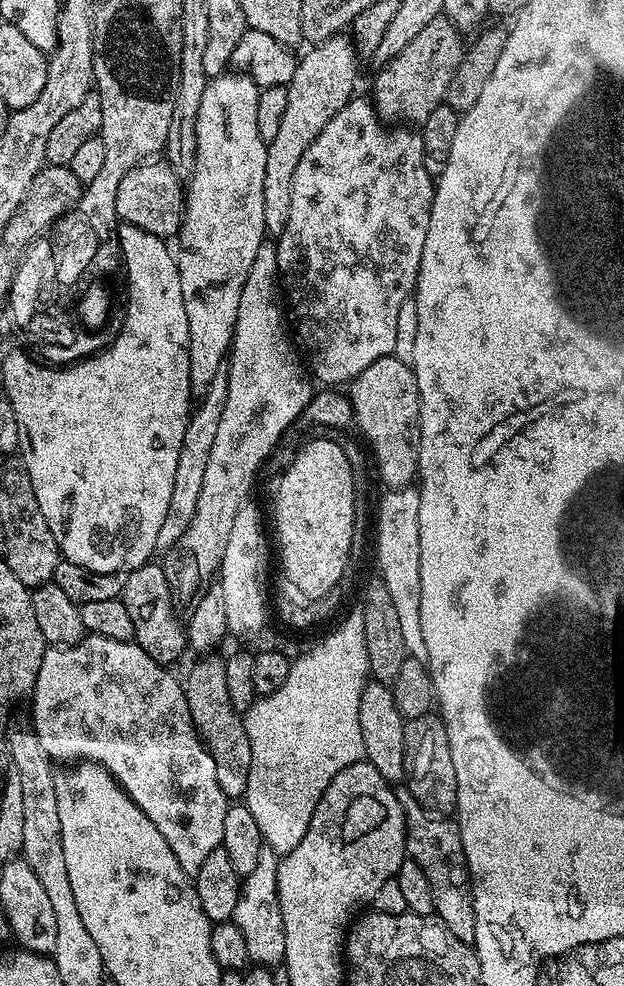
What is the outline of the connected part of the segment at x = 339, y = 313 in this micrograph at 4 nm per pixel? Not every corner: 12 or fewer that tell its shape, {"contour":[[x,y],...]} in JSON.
{"contour":[[353,98],[275,241],[311,375],[393,355],[434,178]]}

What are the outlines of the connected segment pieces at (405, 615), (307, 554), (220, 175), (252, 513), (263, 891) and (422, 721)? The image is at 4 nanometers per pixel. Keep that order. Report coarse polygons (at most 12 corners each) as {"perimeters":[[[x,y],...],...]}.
{"perimeters":[[[416,486],[376,512],[376,564],[413,660],[422,638]],[[312,440],[276,484],[280,568],[304,592],[341,586],[356,480]],[[260,89],[199,103],[178,241],[192,391],[225,367],[266,238]],[[264,516],[234,517],[218,569],[228,631],[256,636],[270,616]],[[265,846],[231,921],[256,966],[286,954],[277,853]],[[435,711],[404,721],[406,787],[452,814],[458,774]]]}

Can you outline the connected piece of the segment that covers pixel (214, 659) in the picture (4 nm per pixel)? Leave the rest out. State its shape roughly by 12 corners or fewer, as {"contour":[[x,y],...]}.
{"contour":[[224,656],[182,680],[190,718],[229,798],[248,788],[244,718],[226,691]]}

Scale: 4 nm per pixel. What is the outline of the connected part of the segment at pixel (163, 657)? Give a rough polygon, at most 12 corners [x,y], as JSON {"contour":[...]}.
{"contour":[[159,563],[124,576],[135,643],[154,662],[189,647]]}

